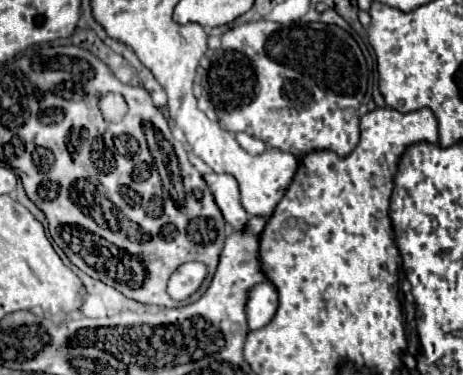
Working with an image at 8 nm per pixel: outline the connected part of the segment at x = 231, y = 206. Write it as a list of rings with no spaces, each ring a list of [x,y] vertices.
[[[207,173],[203,175],[203,179],[207,181],[225,221],[233,227],[233,231],[241,231],[245,229],[245,225],[249,223],[249,215],[243,209],[241,201],[239,201],[239,187],[237,181],[231,175],[219,175],[219,173]]]

